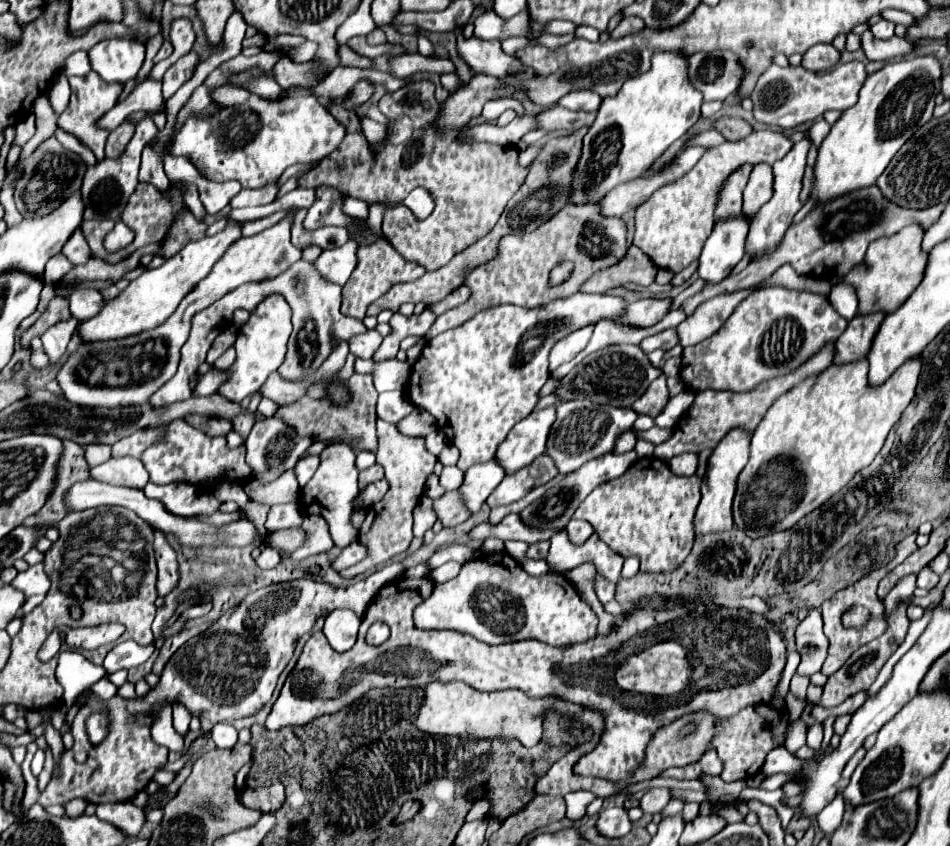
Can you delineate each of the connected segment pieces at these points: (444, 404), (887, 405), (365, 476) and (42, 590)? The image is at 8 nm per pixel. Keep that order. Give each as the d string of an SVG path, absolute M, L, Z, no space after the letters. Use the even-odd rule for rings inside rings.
M581 292L537 308L487 308L463 326L427 342L411 370L409 400L415 408L427 410L435 418L437 428L459 448L461 456L457 466L461 470L491 460L509 430L537 406L539 390L549 378L547 358L551 346L561 340L561 336L585 324L613 320L613 316L621 316L623 310L623 298ZM535 328L541 328L541 344L527 350L523 336Z
M917 356L907 360L885 384L869 386L867 372L869 362L861 358L851 364L831 364L817 376L801 380L795 388L785 392L765 414L761 424L755 428L751 440L751 458L741 470L737 480L733 520L739 530L749 538L761 538L773 532L781 532L797 524L803 516L817 510L825 500L837 494L859 470L869 466L881 450L889 430L901 418L903 410L915 396L923 358Z
M375 464L375 466L367 468L367 470L361 470L361 474L359 474L359 488L363 490L367 484L373 484L373 482L377 482L381 478L383 478L383 472L381 472L379 464Z
M35 564L29 566L25 572L19 572L11 584L21 592L25 592L25 596L33 596L33 594L45 596L49 592L49 576L43 572L43 564Z

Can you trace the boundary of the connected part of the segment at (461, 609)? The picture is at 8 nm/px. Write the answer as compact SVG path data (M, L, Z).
M501 552L465 562L453 580L435 584L433 594L415 608L413 620L417 628L461 630L485 644L533 638L551 646L569 646L597 636L597 614L577 596L563 574L529 576L511 556L501 556Z

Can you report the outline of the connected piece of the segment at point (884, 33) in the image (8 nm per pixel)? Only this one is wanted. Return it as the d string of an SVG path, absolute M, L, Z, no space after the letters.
M881 20L881 22L877 22L877 24L871 26L873 36L875 36L875 38L881 38L881 40L893 38L893 34L895 34L893 30L895 30L895 24L893 24L893 22L885 22L885 20Z

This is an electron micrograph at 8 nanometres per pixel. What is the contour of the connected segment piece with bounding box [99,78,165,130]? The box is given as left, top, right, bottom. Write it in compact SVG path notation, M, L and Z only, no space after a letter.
M147 78L123 102L119 102L111 112L107 112L99 120L99 126L113 130L117 128L117 124L121 124L121 120L139 110L165 110L165 104L161 100L161 80Z

